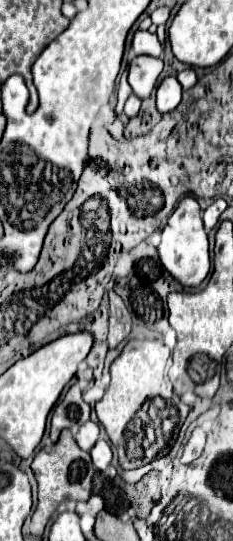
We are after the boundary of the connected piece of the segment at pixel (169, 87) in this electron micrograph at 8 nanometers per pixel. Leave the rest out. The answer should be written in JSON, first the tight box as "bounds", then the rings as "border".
{"bounds":[157,75,181,113],"border":[[[171,75],[161,81],[157,87],[157,111],[159,113],[169,113],[181,103],[181,85],[179,81]]]}

